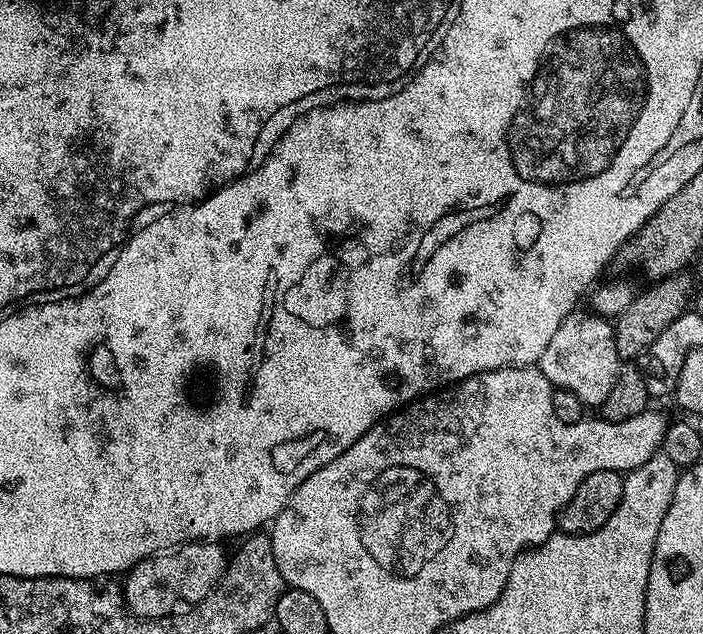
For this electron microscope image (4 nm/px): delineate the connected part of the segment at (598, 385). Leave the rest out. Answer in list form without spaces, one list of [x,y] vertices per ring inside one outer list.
[[[591,310],[572,312],[564,319],[562,326],[558,326],[558,331],[555,332],[554,338],[550,338],[546,350],[542,350],[538,367],[553,388],[578,394],[585,406],[603,405],[606,394],[610,394],[610,386],[614,386],[622,367],[613,321],[598,316]]]

